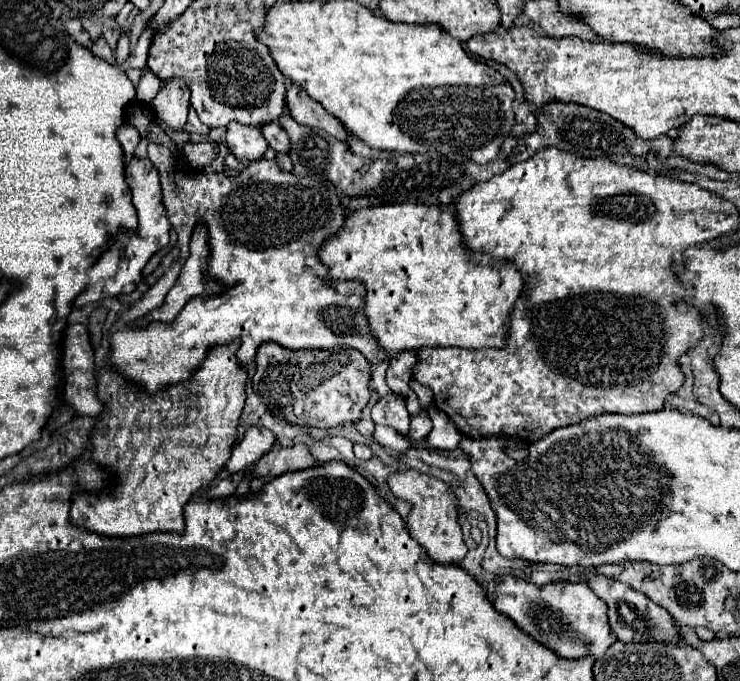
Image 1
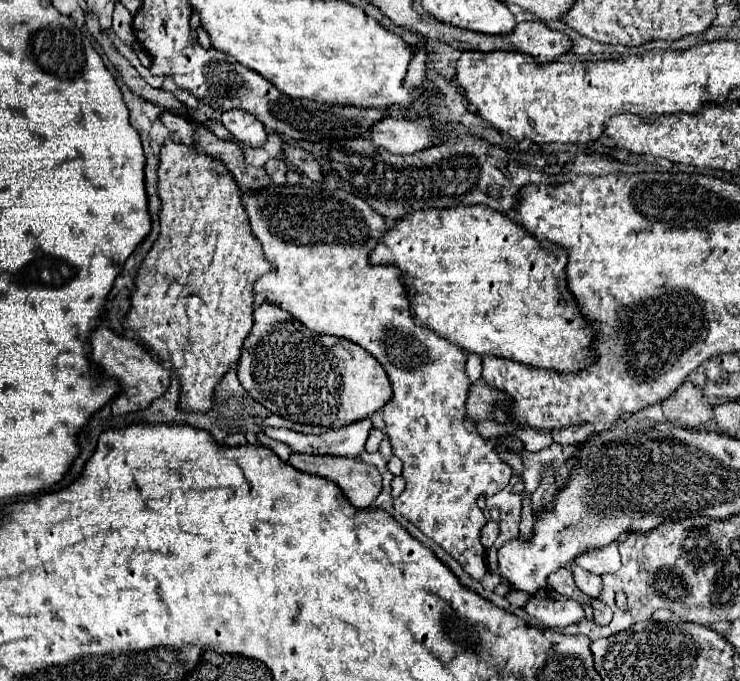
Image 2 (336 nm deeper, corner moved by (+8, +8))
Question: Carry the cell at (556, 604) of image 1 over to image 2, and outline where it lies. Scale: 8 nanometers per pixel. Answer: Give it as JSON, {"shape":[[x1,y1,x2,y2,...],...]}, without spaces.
{"shape":[[553,589,537,591,523,609,545,627,567,627,583,619,583,607,577,601,557,595]]}

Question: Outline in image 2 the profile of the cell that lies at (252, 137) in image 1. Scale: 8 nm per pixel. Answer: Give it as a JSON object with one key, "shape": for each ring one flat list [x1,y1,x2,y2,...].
{"shape":[[243,109,223,111,221,121,229,129,233,139,245,147,261,147,267,141,265,127]]}

